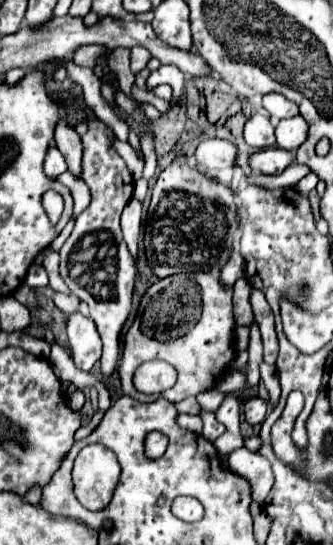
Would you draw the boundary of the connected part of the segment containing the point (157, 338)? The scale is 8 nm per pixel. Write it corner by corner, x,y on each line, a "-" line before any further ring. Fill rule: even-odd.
188,272
158,280
140,298
136,318
124,336
118,364
122,392
138,400
132,374
142,362
154,358
172,364
178,372
176,384
162,392
162,398
182,402
188,396
198,396
210,390
222,380
228,364
236,356
234,330
236,322
232,314
232,286
224,286
218,272

